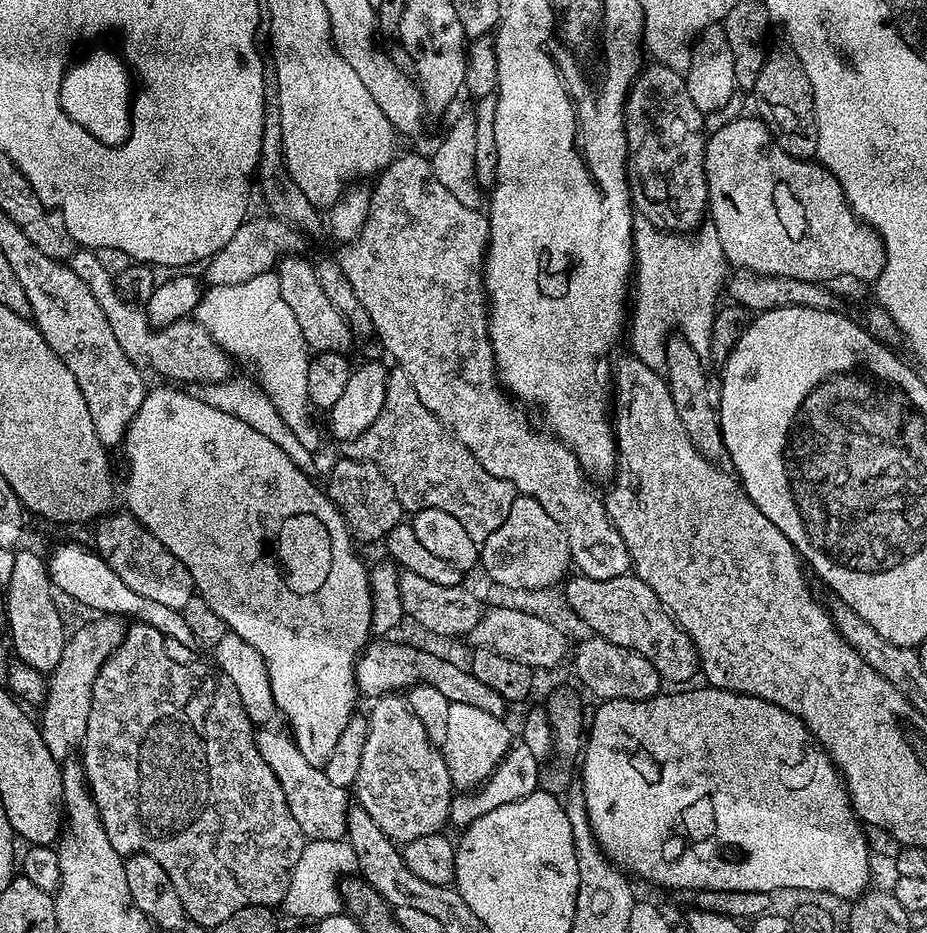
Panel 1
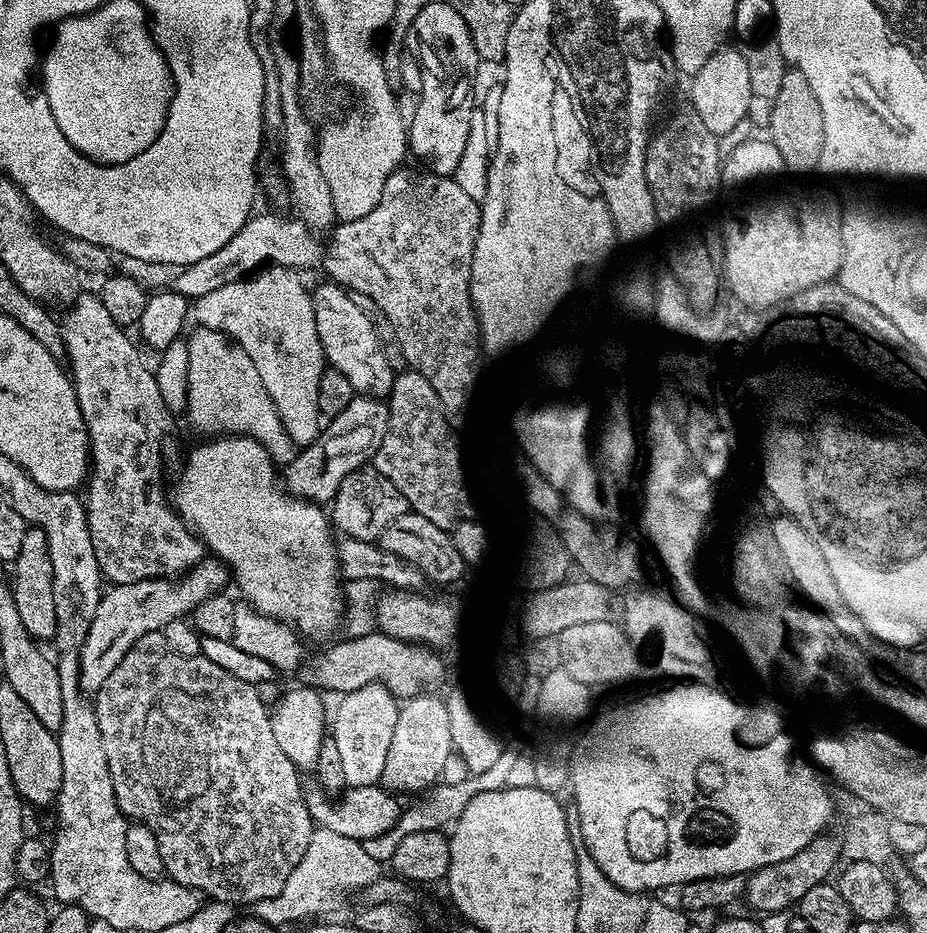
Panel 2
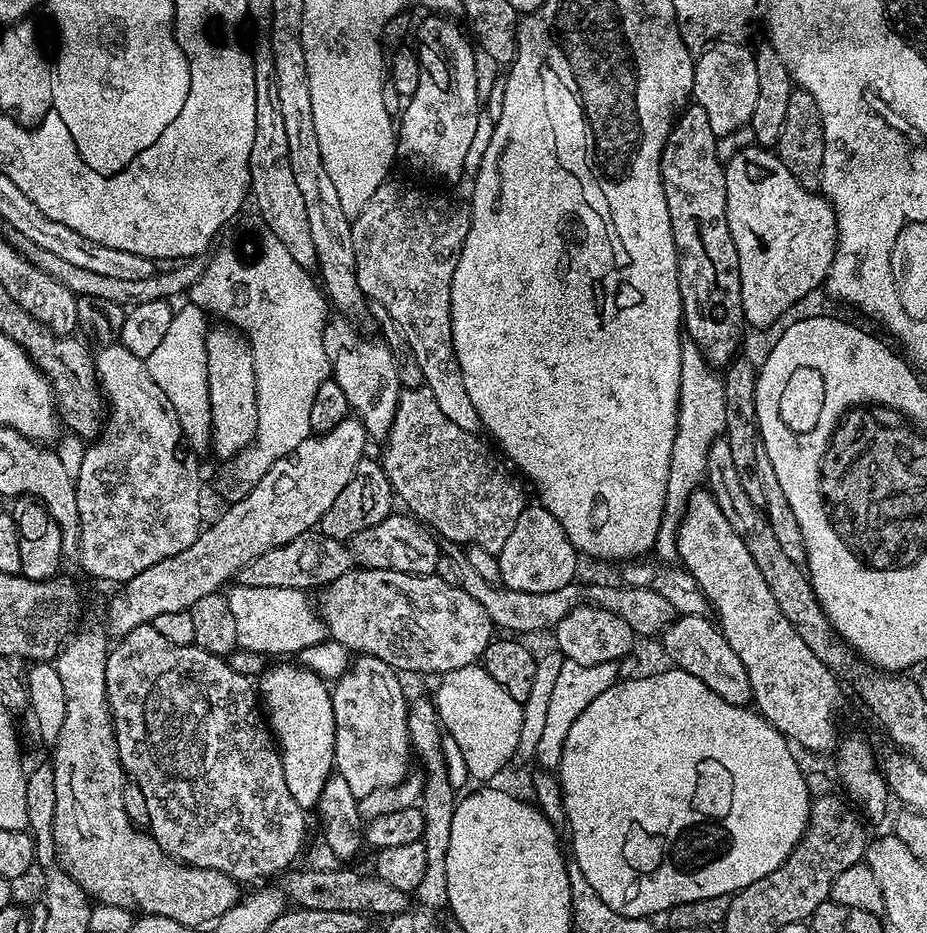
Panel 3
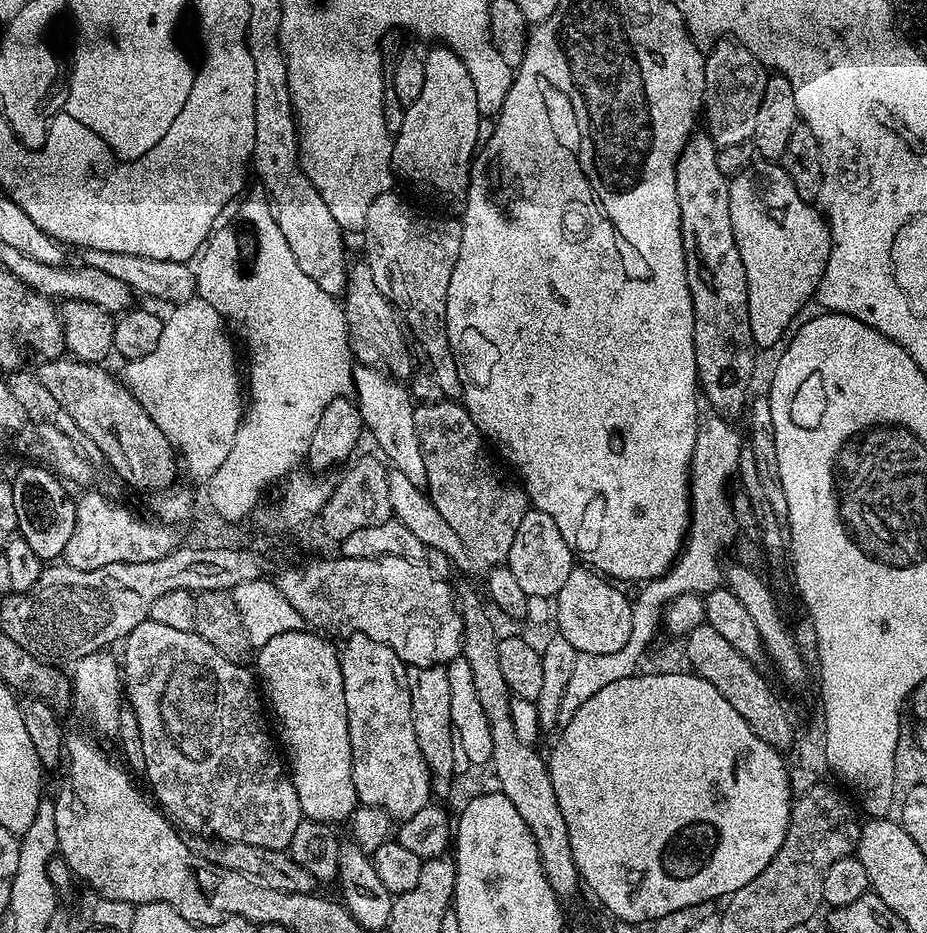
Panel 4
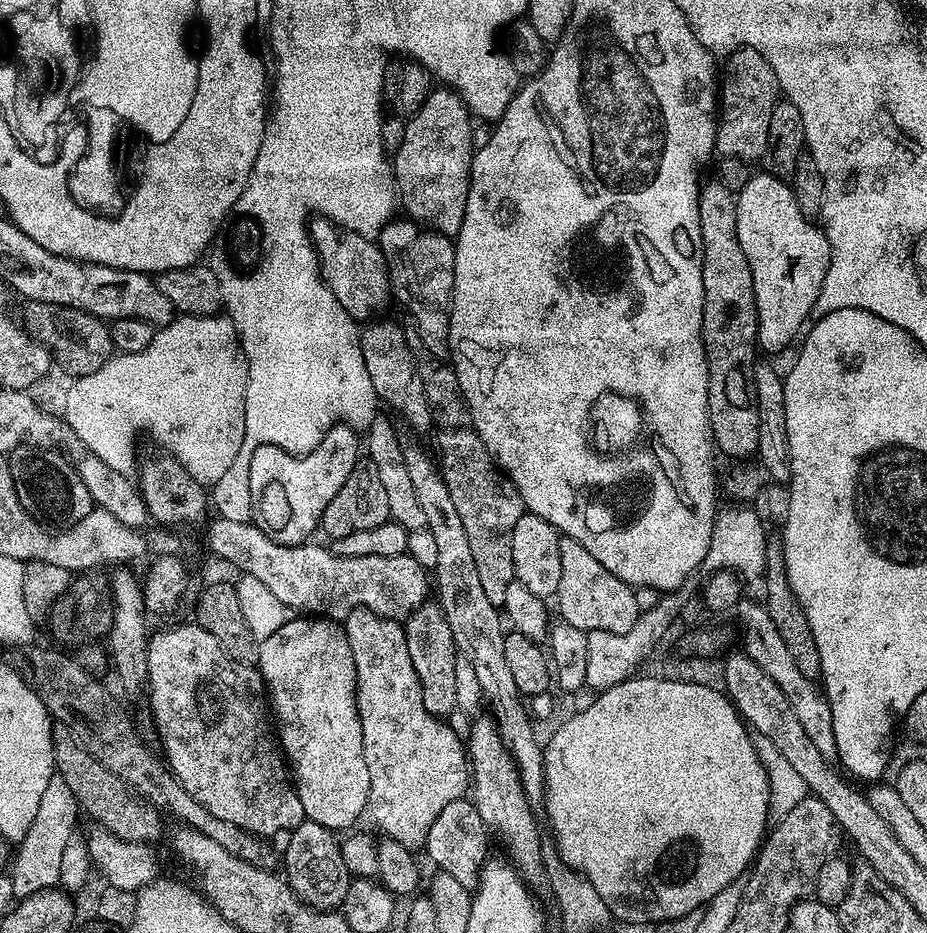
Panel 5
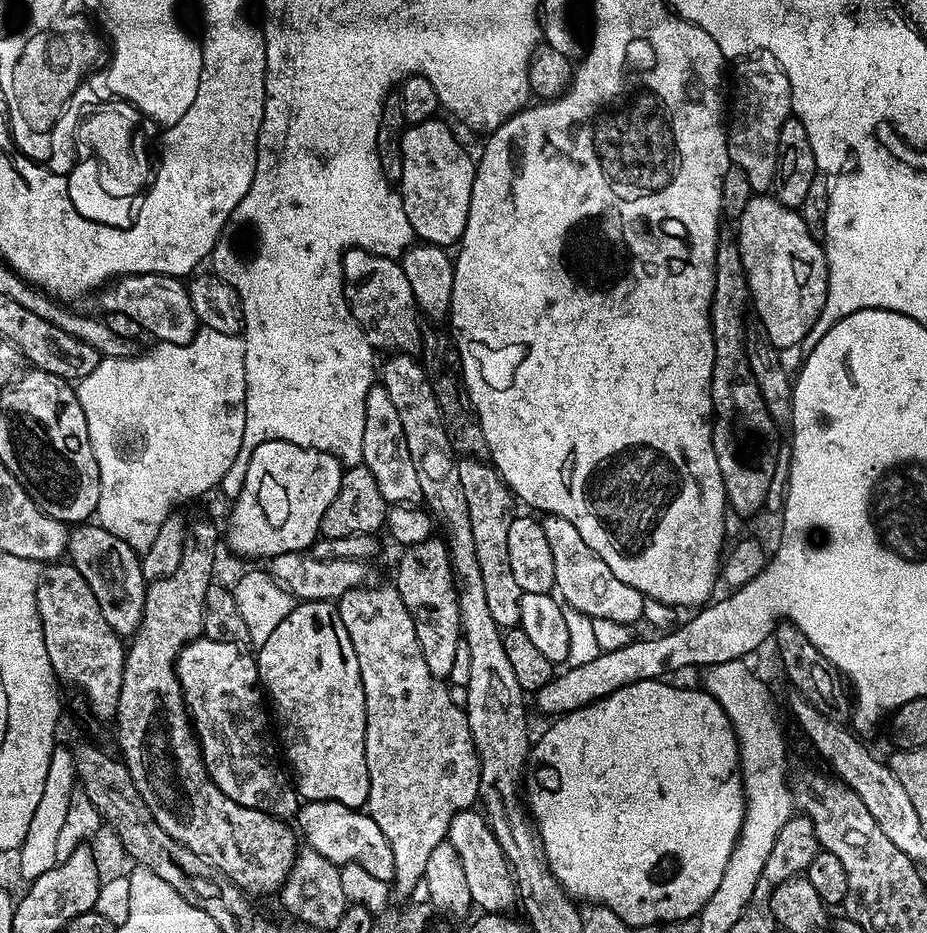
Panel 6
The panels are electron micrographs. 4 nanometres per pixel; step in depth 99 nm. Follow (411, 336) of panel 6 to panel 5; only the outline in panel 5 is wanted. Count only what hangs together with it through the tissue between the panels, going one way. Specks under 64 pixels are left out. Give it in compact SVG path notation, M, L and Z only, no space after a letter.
M323 218L313 219L307 225L307 230L312 246L316 249L320 277L323 278L324 285L332 291L334 298L338 298L338 302L342 302L353 320L367 321L374 314L371 312L386 307L388 300L390 304L393 299L392 284L388 281L388 268L384 264L384 256L380 253L380 245L375 239L346 230L333 220Z

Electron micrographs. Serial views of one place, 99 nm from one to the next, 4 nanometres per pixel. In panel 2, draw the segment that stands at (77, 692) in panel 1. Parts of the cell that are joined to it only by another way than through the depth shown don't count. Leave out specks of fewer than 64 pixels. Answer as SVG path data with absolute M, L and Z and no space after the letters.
M204 558L192 565L179 578L153 578L139 580L129 584L112 584L101 595L98 610L90 622L86 640L80 651L80 691L95 694L100 687L114 674L118 662L126 658L130 646L151 632L163 630L166 622L187 617L208 596L215 596L221 591L224 582L228 582L230 573L221 561L215 558Z

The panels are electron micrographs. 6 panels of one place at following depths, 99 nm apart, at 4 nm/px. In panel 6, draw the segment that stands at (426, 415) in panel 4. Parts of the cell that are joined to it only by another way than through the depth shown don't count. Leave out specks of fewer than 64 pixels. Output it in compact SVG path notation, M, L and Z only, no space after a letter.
M464 458L460 460L458 466L458 478L462 482L462 491L466 493L466 506L470 510L470 526L474 534L474 548L478 550L478 566L482 570L482 586L486 589L486 602L490 606L490 615L494 617L494 622L502 630L520 627L519 605L521 591L513 572L510 571L510 549L506 547L510 531L510 522L514 515L514 497L512 491L491 463L480 458Z

